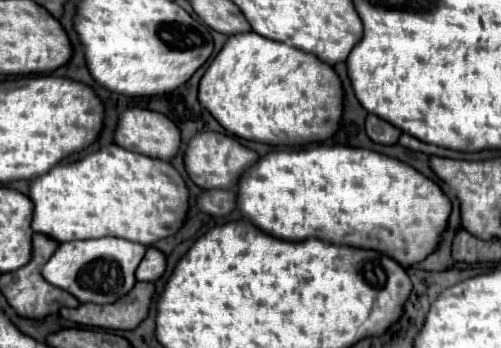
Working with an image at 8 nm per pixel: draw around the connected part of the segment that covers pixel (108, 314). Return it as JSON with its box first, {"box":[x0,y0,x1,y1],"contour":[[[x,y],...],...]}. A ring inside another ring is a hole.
{"box":[60,283,154,329],"contour":[[[136,283],[130,293],[126,293],[120,301],[110,305],[94,305],[82,303],[76,309],[60,309],[60,315],[72,323],[84,327],[102,327],[102,329],[134,329],[146,315],[152,301],[154,285],[152,283]]]}

